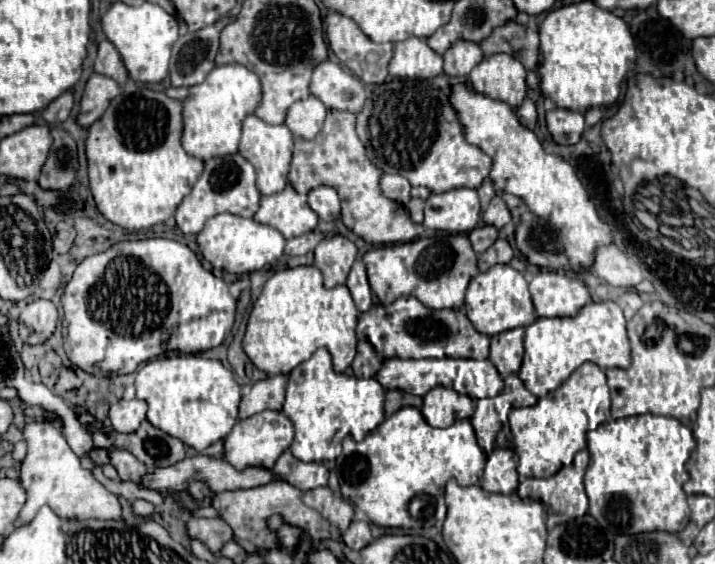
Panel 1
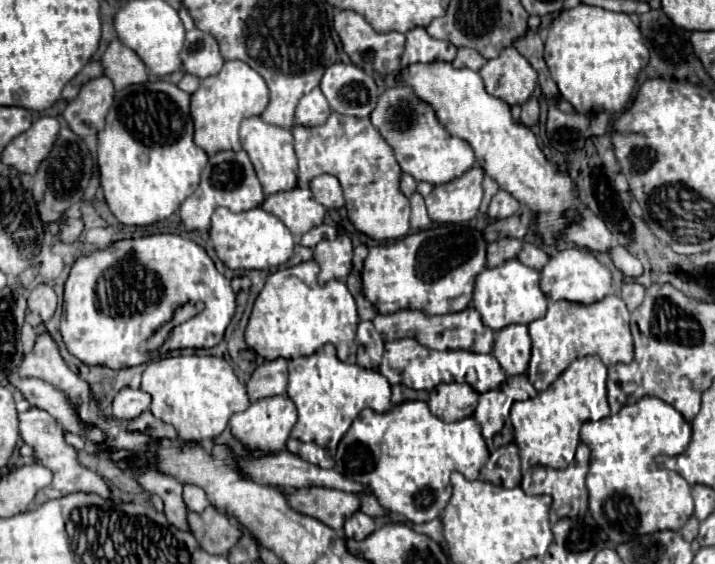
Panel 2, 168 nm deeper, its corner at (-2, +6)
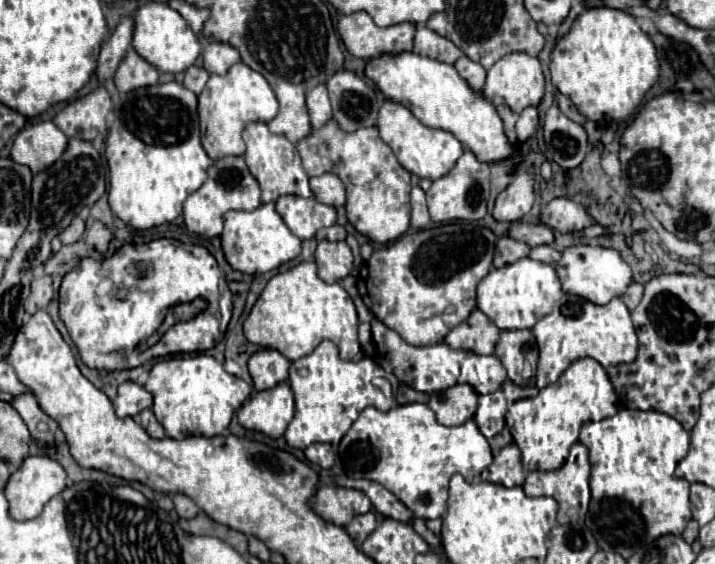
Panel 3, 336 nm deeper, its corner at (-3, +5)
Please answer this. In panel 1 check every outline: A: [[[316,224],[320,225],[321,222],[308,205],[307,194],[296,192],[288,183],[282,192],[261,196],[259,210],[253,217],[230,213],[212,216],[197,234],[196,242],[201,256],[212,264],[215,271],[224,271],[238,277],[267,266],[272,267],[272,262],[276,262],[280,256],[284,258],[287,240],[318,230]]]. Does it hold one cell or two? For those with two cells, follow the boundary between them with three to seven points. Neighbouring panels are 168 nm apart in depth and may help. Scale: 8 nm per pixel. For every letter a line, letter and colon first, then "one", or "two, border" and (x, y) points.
A: two, border (252, 217), (260, 223), (274, 227), (286, 241)

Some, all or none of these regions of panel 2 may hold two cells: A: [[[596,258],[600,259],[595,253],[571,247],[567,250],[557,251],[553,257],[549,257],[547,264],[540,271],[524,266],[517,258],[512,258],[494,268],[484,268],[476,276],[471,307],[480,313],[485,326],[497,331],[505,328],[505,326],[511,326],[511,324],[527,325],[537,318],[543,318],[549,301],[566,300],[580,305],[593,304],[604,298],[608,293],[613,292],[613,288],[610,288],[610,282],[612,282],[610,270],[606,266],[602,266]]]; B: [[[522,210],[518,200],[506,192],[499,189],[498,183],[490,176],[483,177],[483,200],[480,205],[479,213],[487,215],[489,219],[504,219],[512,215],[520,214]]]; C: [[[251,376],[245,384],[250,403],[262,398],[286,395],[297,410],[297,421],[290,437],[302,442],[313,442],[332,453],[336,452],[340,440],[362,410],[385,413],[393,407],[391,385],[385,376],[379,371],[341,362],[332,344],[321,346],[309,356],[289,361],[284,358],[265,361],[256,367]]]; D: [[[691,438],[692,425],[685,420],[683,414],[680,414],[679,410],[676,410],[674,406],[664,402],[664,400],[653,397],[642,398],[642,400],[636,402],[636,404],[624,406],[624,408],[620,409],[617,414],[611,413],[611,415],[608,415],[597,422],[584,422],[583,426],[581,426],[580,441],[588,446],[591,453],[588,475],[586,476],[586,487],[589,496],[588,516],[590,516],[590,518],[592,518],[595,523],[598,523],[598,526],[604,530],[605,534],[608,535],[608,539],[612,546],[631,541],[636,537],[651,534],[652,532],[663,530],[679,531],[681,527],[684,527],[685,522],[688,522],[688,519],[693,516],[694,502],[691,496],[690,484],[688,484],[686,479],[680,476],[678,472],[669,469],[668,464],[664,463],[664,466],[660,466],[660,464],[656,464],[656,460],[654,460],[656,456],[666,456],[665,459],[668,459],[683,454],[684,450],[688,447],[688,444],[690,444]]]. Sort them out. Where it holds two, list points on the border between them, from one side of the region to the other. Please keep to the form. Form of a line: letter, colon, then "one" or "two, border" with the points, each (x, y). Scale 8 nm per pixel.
A: two, border (539, 271), (539, 288), (549, 300)
B: two, border (499, 189), (490, 198), (486, 210), (487, 214)
C: two, border (288, 361), (288, 378), (286, 394)
D: one

